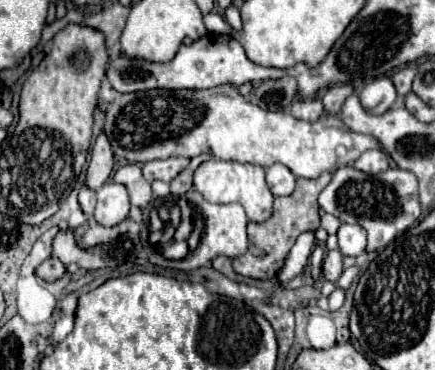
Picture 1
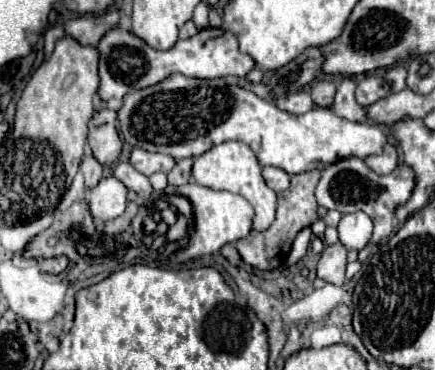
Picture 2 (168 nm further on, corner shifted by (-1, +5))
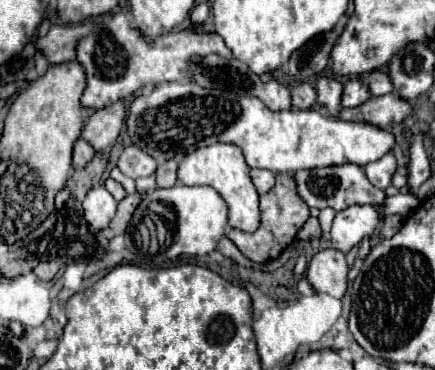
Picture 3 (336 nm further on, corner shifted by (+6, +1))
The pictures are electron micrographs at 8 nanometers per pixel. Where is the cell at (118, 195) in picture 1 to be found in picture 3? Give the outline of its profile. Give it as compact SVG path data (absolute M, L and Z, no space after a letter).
M94 186L82 202L84 218L94 230L104 230L116 214L116 200L104 186Z

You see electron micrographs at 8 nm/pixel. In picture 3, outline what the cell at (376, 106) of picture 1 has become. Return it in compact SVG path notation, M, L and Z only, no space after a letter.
M354 78L354 80L348 80L348 82L344 84L344 92L342 92L342 106L344 106L344 108L360 106L360 104L364 104L368 98L370 98L370 94L368 94L368 84L364 84L362 80Z

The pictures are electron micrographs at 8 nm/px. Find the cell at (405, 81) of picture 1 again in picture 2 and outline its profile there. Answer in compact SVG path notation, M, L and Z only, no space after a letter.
M393 66L393 68L389 68L387 70L387 74L385 74L385 78L387 78L387 82L391 82L391 90L393 92L401 92L401 90L405 90L405 80L407 80L407 70L403 68L403 66Z

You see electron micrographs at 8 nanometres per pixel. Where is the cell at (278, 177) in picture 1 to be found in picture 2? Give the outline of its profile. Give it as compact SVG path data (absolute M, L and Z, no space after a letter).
M265 166L265 168L263 168L263 178L265 178L267 186L269 186L271 190L275 190L275 192L283 192L283 190L287 190L289 180L291 180L289 174L287 174L285 170L275 168L275 166Z

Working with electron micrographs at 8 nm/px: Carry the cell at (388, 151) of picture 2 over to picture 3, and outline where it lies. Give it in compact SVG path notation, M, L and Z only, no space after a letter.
M388 152L386 156L382 156L380 160L376 162L370 162L366 168L364 168L368 180L376 186L376 188L388 188L390 182L392 182L392 174L396 172L396 158L392 152Z

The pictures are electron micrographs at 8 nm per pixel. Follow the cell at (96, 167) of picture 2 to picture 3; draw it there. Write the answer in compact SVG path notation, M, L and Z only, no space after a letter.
M78 138L78 140L76 140L76 144L74 144L74 152L72 152L74 166L86 166L86 164L90 162L92 154L94 154L94 148L92 148L86 140Z

